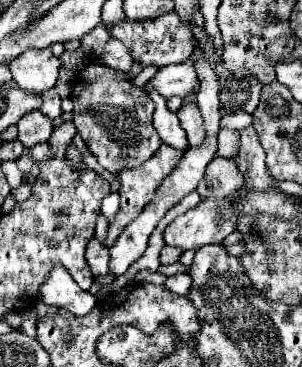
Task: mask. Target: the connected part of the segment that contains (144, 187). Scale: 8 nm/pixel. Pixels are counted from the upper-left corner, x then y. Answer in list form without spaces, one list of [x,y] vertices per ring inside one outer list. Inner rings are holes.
[[[162,144],[162,146],[158,148],[158,152],[156,152],[150,160],[146,160],[146,164],[142,164],[140,168],[134,168],[134,170],[122,170],[122,172],[118,174],[118,178],[120,178],[120,188],[118,188],[120,208],[118,208],[118,214],[116,214],[114,222],[110,222],[110,228],[108,228],[108,234],[106,234],[106,240],[104,240],[104,244],[106,244],[108,248],[114,246],[116,238],[122,234],[122,230],[124,230],[124,228],[142,212],[142,208],[152,200],[152,196],[154,196],[156,188],[160,186],[160,182],[174,170],[174,166],[178,164],[180,158],[182,158],[182,152],[180,152],[180,150],[174,150],[174,148],[170,148],[168,144]]]

